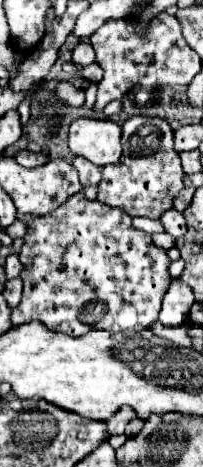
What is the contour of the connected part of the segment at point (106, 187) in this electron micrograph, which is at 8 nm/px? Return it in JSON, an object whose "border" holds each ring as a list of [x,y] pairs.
{"border":[[[134,116],[122,124],[122,144],[122,160],[102,170],[98,202],[116,208],[126,208],[130,216],[146,216],[156,220],[172,208],[174,196],[184,188],[184,172],[180,166],[178,152],[174,152],[172,128],[166,120],[160,118]]]}

